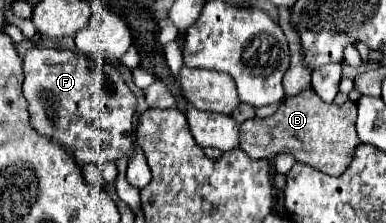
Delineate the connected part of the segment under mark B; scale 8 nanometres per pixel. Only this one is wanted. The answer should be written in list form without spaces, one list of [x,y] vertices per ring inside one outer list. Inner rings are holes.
[[[312,87],[300,95],[288,97],[276,109],[276,127],[268,125],[266,119],[248,119],[240,125],[240,149],[252,159],[272,159],[278,153],[290,153],[296,161],[306,163],[326,175],[342,175],[350,165],[356,147],[362,143],[356,135],[356,103],[346,101],[344,105],[324,103]]]

